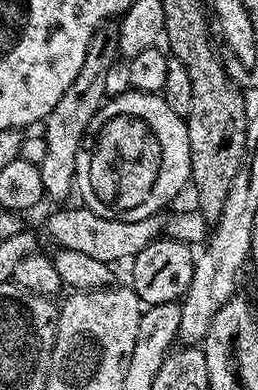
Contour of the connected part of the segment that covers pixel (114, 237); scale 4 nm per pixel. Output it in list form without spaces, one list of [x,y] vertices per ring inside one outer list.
[[[82,204],[71,206],[68,210],[55,210],[47,218],[47,234],[61,250],[81,252],[84,256],[93,256],[93,260],[101,260],[108,264],[126,263],[135,257],[141,248],[155,241],[161,234],[161,222],[158,217],[145,220],[109,220],[105,216],[97,216],[97,212],[88,210]]]

